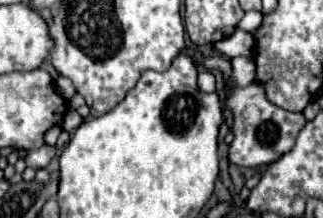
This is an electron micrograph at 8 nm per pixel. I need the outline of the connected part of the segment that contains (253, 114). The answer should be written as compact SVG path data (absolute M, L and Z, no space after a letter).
M255 80L245 88L235 88L233 96L225 98L225 104L233 110L233 116L235 116L235 124L233 124L235 140L229 146L229 160L241 168L265 166L281 158L285 152L293 148L299 130L307 122L303 114L283 110L273 102L269 102L265 88Z

